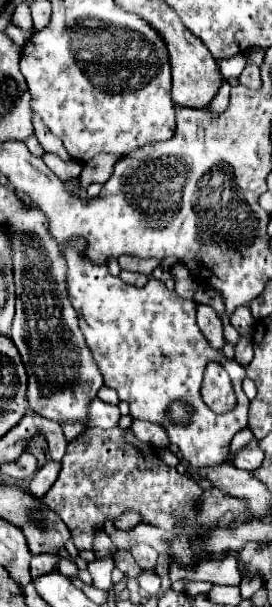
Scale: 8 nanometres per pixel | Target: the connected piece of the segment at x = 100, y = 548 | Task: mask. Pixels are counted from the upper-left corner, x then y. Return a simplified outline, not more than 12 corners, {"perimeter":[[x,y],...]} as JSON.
{"perimeter":[[101,529],[95,533],[95,559],[115,553],[115,545]]}

